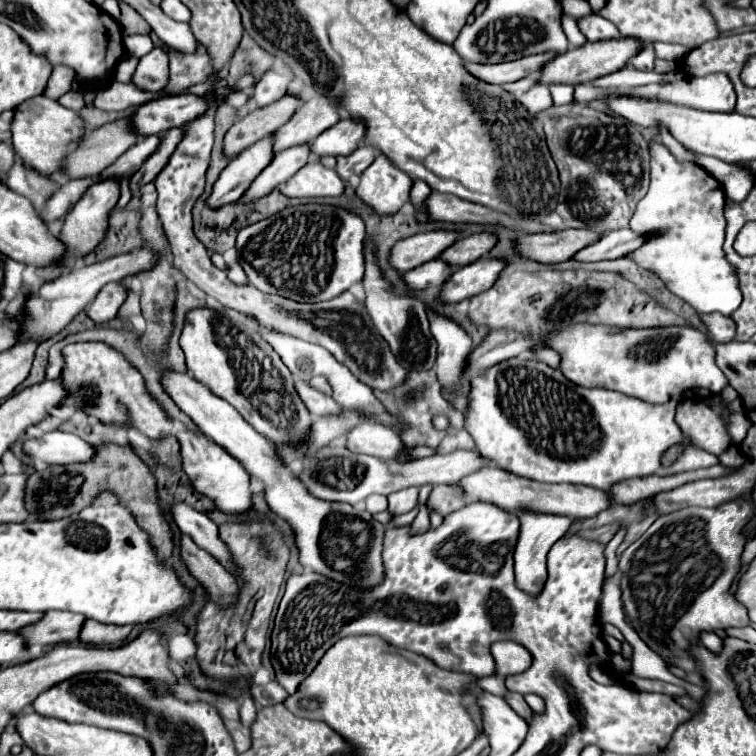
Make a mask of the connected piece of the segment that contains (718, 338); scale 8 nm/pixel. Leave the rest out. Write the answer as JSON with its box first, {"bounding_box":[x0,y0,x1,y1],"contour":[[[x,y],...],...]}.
{"bounding_box":[699,312,735,342],"contour":[[[711,312],[711,314],[699,314],[703,324],[709,330],[709,336],[715,342],[725,342],[725,340],[733,340],[735,336],[735,322],[729,316],[723,316],[719,312]]]}

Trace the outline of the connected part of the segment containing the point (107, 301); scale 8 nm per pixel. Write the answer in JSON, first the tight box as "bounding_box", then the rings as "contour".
{"bounding_box":[87,282,127,324],"contour":[[[117,282],[105,284],[101,288],[101,292],[97,294],[97,298],[91,302],[91,306],[87,308],[87,316],[95,324],[105,324],[105,322],[115,318],[119,306],[125,302],[125,298],[127,298],[127,288],[125,286],[121,286]]]}

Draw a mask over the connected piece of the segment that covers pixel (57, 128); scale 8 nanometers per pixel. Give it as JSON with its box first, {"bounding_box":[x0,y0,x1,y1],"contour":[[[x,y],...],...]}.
{"bounding_box":[11,94,85,178],"contour":[[[41,94],[15,106],[11,134],[15,150],[25,164],[33,166],[35,170],[39,170],[49,178],[57,178],[65,154],[69,152],[69,148],[77,146],[85,130],[83,130],[83,120],[77,116],[77,112],[63,108],[57,100],[51,100]]]}

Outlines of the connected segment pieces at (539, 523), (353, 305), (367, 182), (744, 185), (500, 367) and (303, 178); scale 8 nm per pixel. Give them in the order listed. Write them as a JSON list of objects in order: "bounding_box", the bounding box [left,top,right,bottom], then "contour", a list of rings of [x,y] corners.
[{"bounding_box":[515,512,573,596],"contour":[[[519,512],[519,520],[521,520],[521,532],[515,548],[517,588],[527,592],[529,596],[539,596],[547,582],[547,552],[567,532],[573,520],[565,516],[549,516],[549,514],[533,514],[533,512]]]},{"bounding_box":[155,102,407,392],"contour":[[[217,102],[209,104],[209,112],[203,116],[191,120],[183,126],[183,138],[177,144],[175,152],[171,154],[165,168],[155,178],[157,186],[157,214],[163,224],[165,236],[169,240],[171,256],[175,268],[179,268],[187,280],[191,280],[195,286],[199,286],[205,294],[215,298],[219,304],[245,314],[255,316],[259,324],[281,330],[285,334],[291,334],[295,338],[301,338],[305,342],[313,342],[329,350],[335,360],[341,360],[353,376],[357,376],[363,384],[369,384],[373,390],[387,392],[393,386],[401,386],[407,380],[405,368],[397,364],[395,356],[389,350],[389,344],[381,340],[381,334],[377,328],[373,328],[371,318],[363,312],[361,300],[357,300],[351,292],[343,292],[341,296],[329,300],[329,302],[317,302],[317,304],[301,304],[289,298],[283,298],[279,294],[265,294],[253,286],[235,286],[227,274],[213,266],[207,248],[197,240],[197,236],[191,230],[191,208],[195,200],[205,190],[205,170],[209,166],[211,146],[213,146],[213,114],[217,110]]]},{"bounding_box":[355,156,411,216],"contour":[[[379,156],[363,174],[355,190],[357,198],[379,216],[395,214],[409,202],[411,178],[395,168],[389,158]]]},{"bounding_box":[689,151,755,202],"contour":[[[689,151],[695,156],[695,160],[701,168],[705,168],[713,178],[717,178],[723,184],[727,198],[741,202],[749,194],[755,178],[747,168],[741,168],[735,164],[725,164],[725,162],[715,160],[713,157]]]},{"bounding_box":[465,352,719,484],"contour":[[[523,352],[511,360],[493,366],[485,376],[473,378],[469,420],[465,422],[465,428],[473,436],[477,450],[483,456],[495,460],[501,468],[517,476],[537,482],[587,484],[587,480],[615,480],[615,484],[619,484],[629,478],[673,476],[679,472],[691,472],[719,464],[717,456],[701,452],[693,446],[685,446],[685,452],[677,458],[675,464],[667,466],[667,470],[661,466],[661,452],[683,440],[681,430],[675,424],[675,408],[675,400],[669,400],[665,404],[649,404],[623,392],[573,384],[563,376],[561,370],[533,360],[529,354]]]},{"bounding_box":[279,162,345,198],"contour":[[[321,162],[305,164],[293,178],[279,186],[289,198],[335,198],[343,194],[343,188],[345,182],[337,172],[325,168]]]}]

